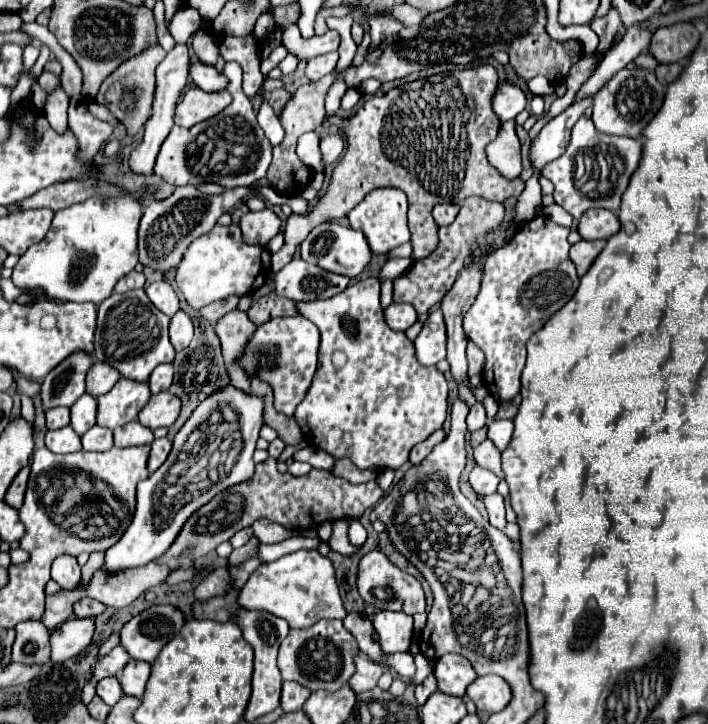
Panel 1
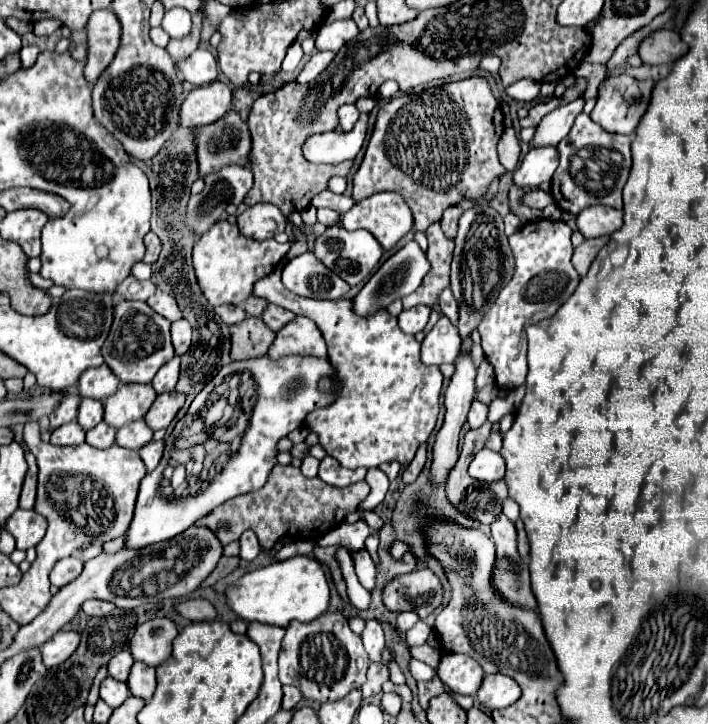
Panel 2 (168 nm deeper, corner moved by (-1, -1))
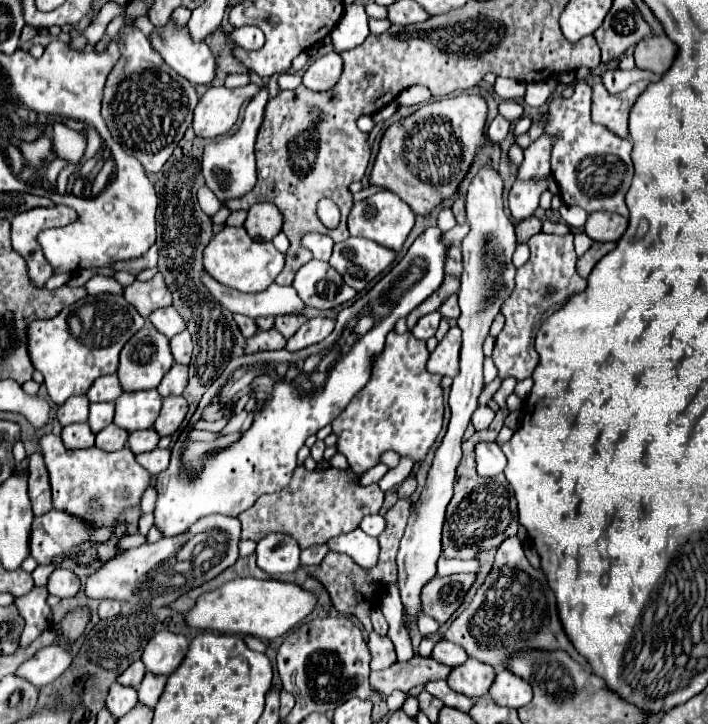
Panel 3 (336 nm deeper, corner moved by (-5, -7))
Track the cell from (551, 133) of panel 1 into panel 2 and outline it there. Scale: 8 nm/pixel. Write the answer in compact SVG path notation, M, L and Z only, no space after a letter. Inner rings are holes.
M555 147L533 149L525 155L525 159L521 161L521 167L515 169L513 185L523 191L539 189L543 181L551 181L557 169L557 163L559 163L559 155Z

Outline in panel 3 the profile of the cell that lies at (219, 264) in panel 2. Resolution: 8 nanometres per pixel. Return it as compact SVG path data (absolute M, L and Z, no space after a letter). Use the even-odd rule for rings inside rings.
M225 225L203 251L203 267L205 271L221 285L237 289L241 293L257 293L267 289L275 277L281 273L285 265L285 253L279 253L273 243L253 241L245 227L229 227Z

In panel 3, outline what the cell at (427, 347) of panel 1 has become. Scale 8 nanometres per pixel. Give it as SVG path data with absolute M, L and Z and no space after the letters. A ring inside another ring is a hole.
M451 327L427 361L429 373L455 377L459 373L459 347L461 347L461 329Z

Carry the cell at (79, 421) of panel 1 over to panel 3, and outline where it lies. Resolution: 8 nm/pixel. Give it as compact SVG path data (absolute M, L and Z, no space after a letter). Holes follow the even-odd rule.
M91 403L89 421L87 421L91 431L99 433L101 429L105 429L113 421L113 411L115 411L113 403Z

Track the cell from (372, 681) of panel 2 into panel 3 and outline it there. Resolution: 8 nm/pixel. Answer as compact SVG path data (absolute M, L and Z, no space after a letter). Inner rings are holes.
M413 657L407 663L393 663L389 669L371 671L371 687L381 695L391 691L411 691L417 685L425 685L431 679L445 679L451 667L433 661L431 657Z

